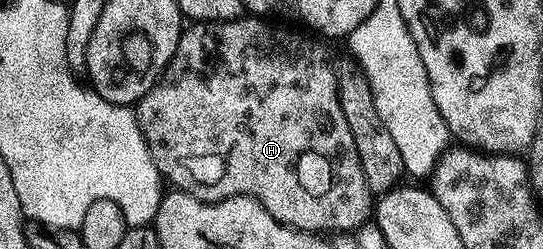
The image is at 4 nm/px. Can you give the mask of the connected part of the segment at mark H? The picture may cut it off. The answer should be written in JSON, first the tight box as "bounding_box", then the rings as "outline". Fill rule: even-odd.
{"bounding_box":[136,17,372,233],"outline":[[[243,17],[227,23],[194,23],[183,30],[178,48],[170,66],[166,68],[162,78],[154,84],[153,89],[138,100],[136,114],[138,124],[144,133],[144,141],[154,158],[159,175],[165,171],[178,171],[182,163],[178,151],[190,151],[190,179],[173,179],[171,188],[188,193],[206,203],[218,203],[221,199],[231,199],[233,195],[251,195],[276,221],[294,228],[296,231],[311,233],[351,233],[365,227],[372,219],[372,192],[364,181],[364,169],[360,165],[360,157],[356,153],[356,141],[352,141],[352,129],[348,129],[348,120],[344,117],[344,109],[340,109],[338,82],[334,76],[334,63],[326,56],[326,51],[317,43],[317,38],[309,34],[297,35],[294,31],[285,31],[282,27],[273,27],[262,17]]]}

